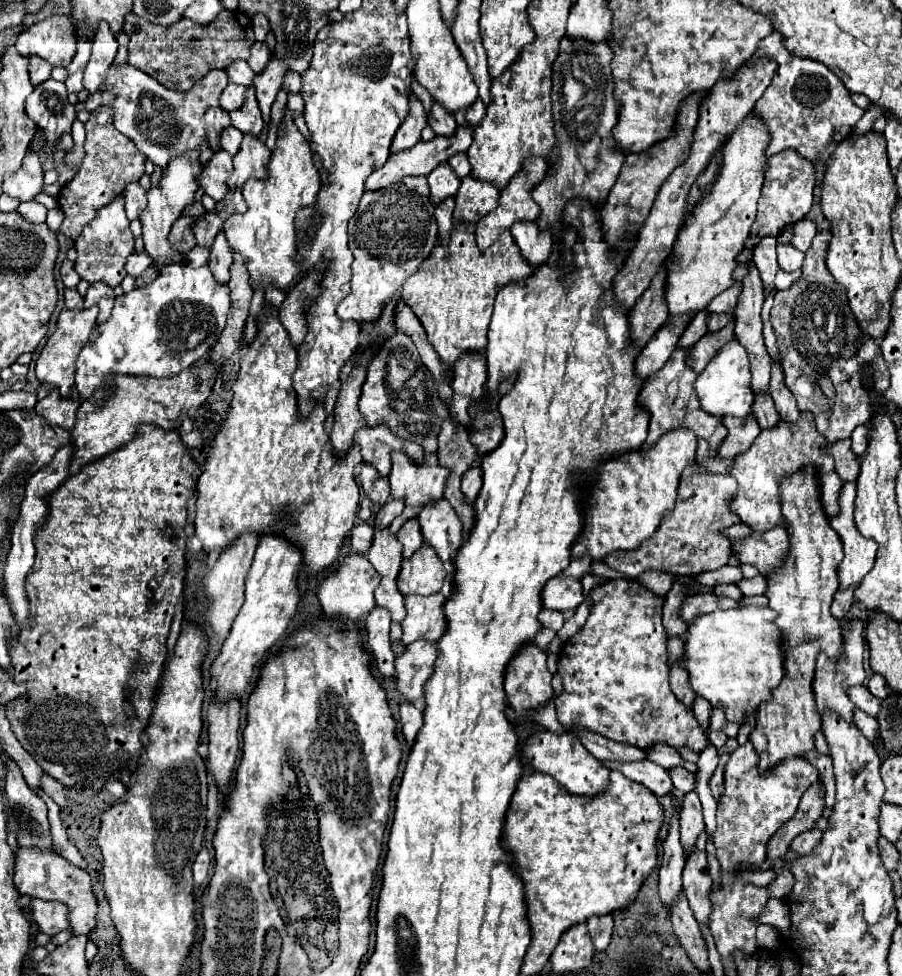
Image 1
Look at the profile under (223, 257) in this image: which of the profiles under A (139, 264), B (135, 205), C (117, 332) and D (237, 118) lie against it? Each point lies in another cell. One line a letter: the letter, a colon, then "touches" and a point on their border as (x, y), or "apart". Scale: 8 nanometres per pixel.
A: apart
B: apart
C: touches (214, 275)
D: apart

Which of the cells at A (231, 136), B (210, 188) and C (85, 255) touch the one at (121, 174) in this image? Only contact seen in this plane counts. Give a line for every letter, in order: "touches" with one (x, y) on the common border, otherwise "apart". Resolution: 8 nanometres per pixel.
A: apart
B: apart
C: touches (95, 214)

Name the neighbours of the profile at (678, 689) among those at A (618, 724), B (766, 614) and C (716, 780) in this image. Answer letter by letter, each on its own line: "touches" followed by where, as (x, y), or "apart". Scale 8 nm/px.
A: touches (675, 694)
B: touches (688, 677)
C: apart

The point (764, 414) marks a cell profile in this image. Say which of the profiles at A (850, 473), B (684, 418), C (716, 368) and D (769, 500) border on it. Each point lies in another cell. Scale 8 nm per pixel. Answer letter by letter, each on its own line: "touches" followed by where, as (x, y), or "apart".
A: apart
B: apart
C: touches (751, 403)
D: touches (772, 426)

